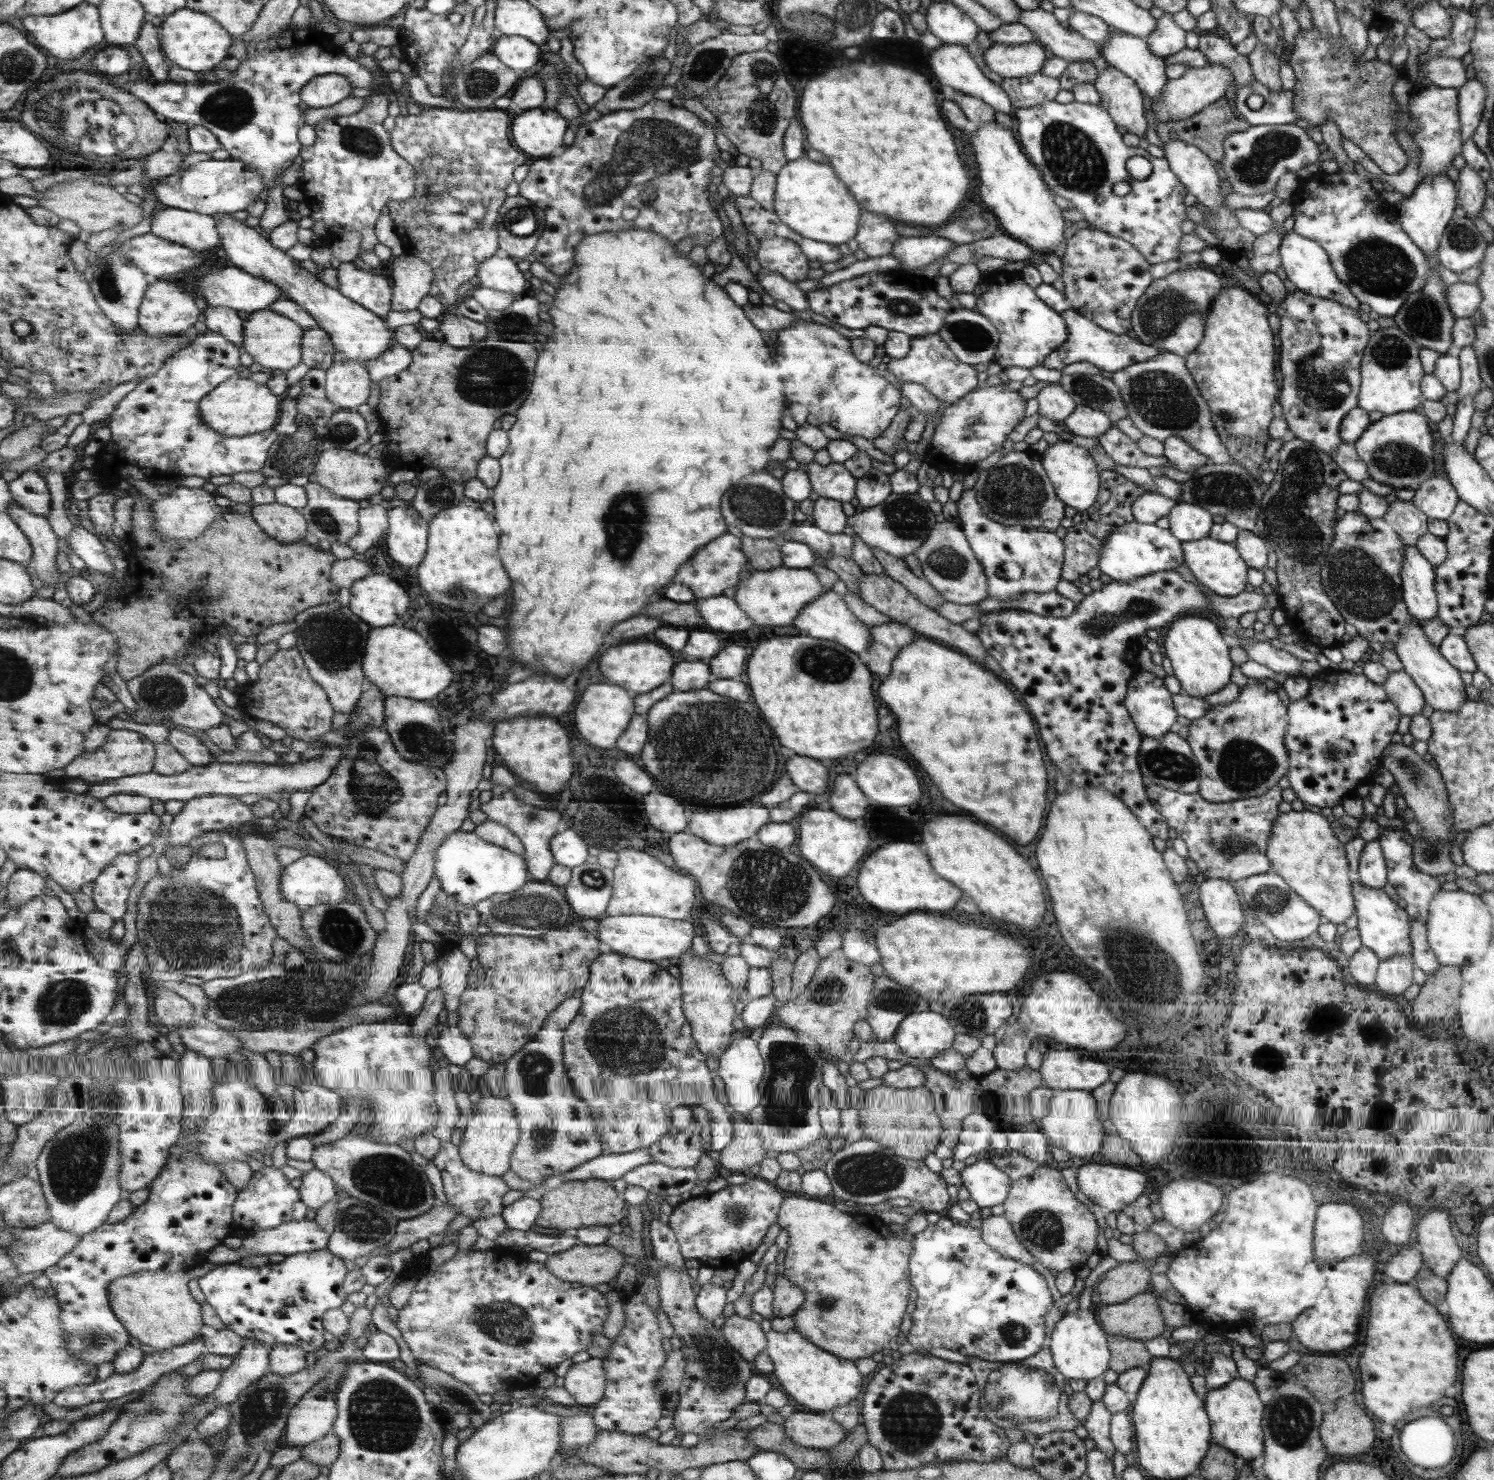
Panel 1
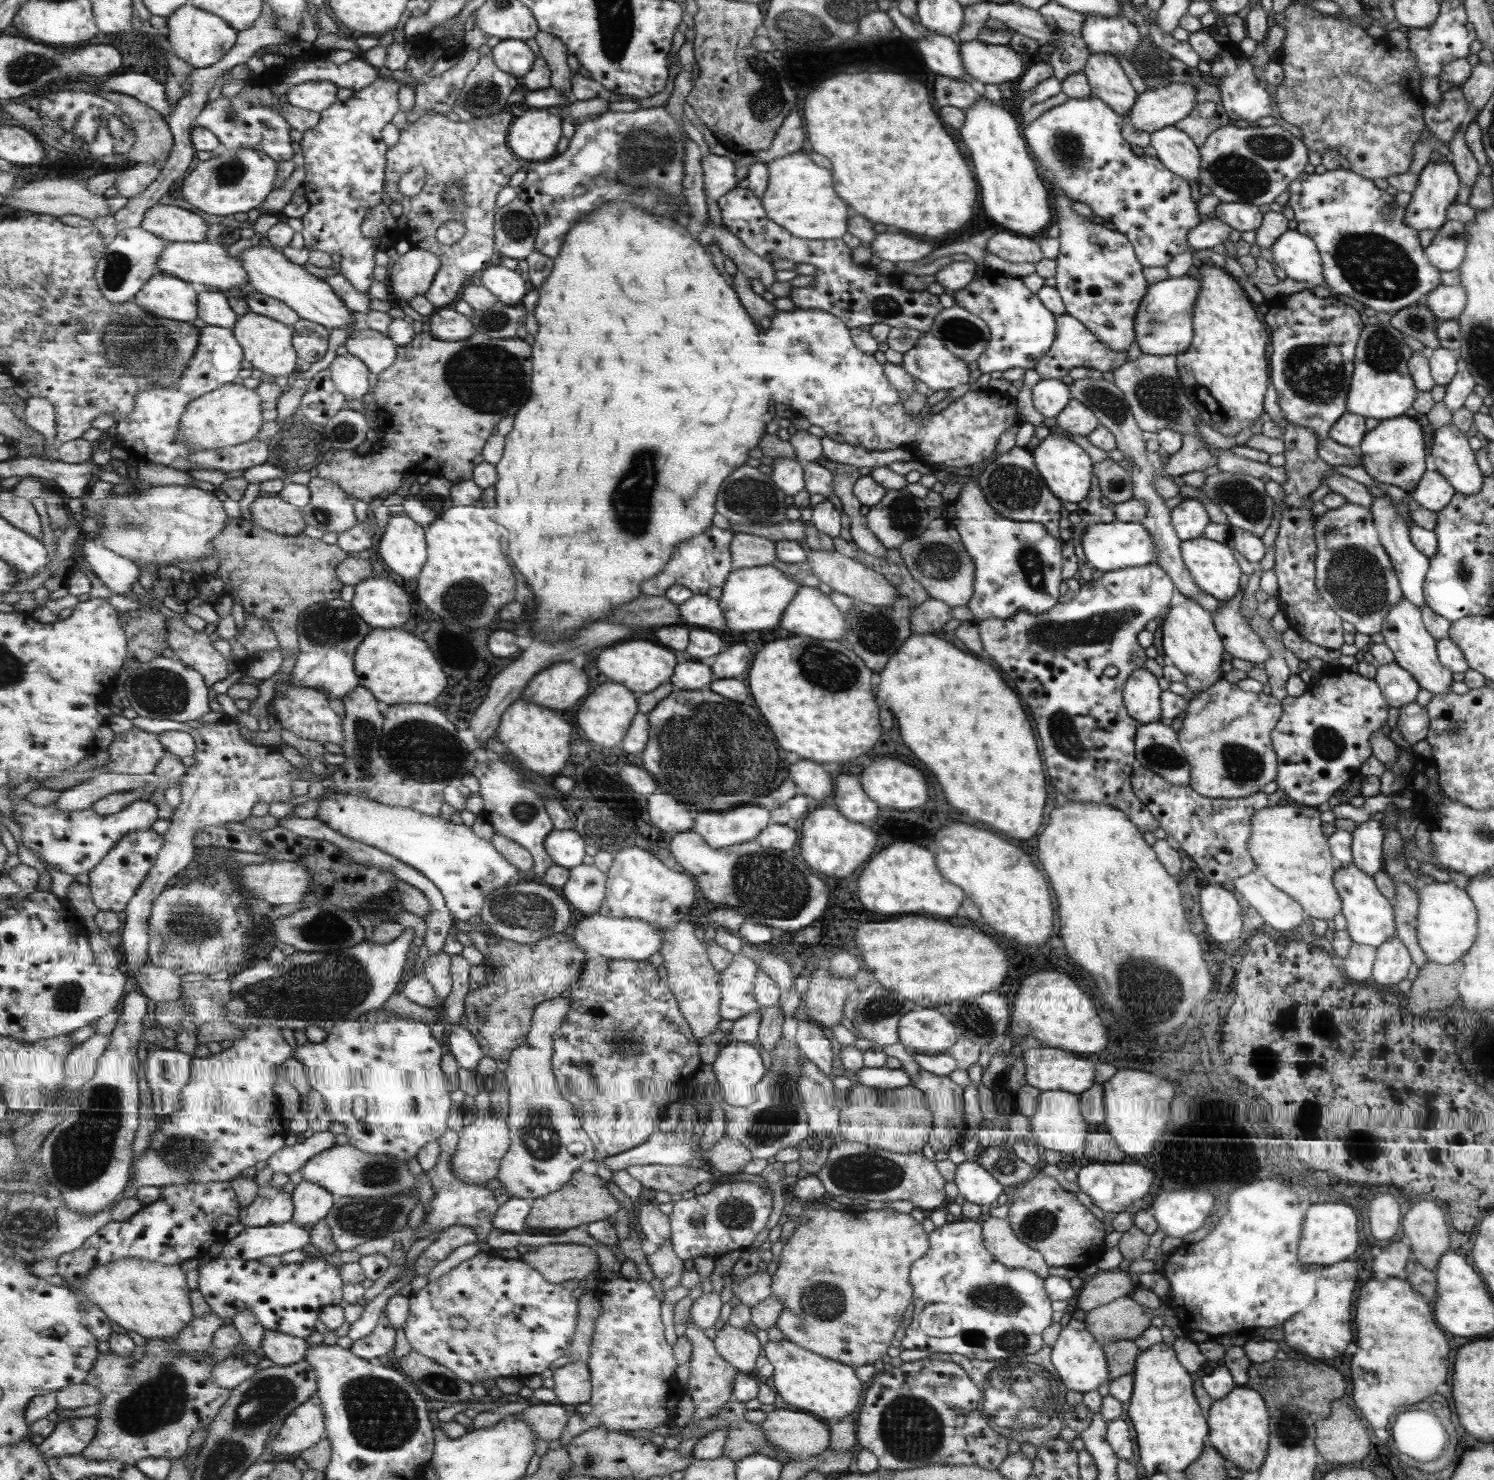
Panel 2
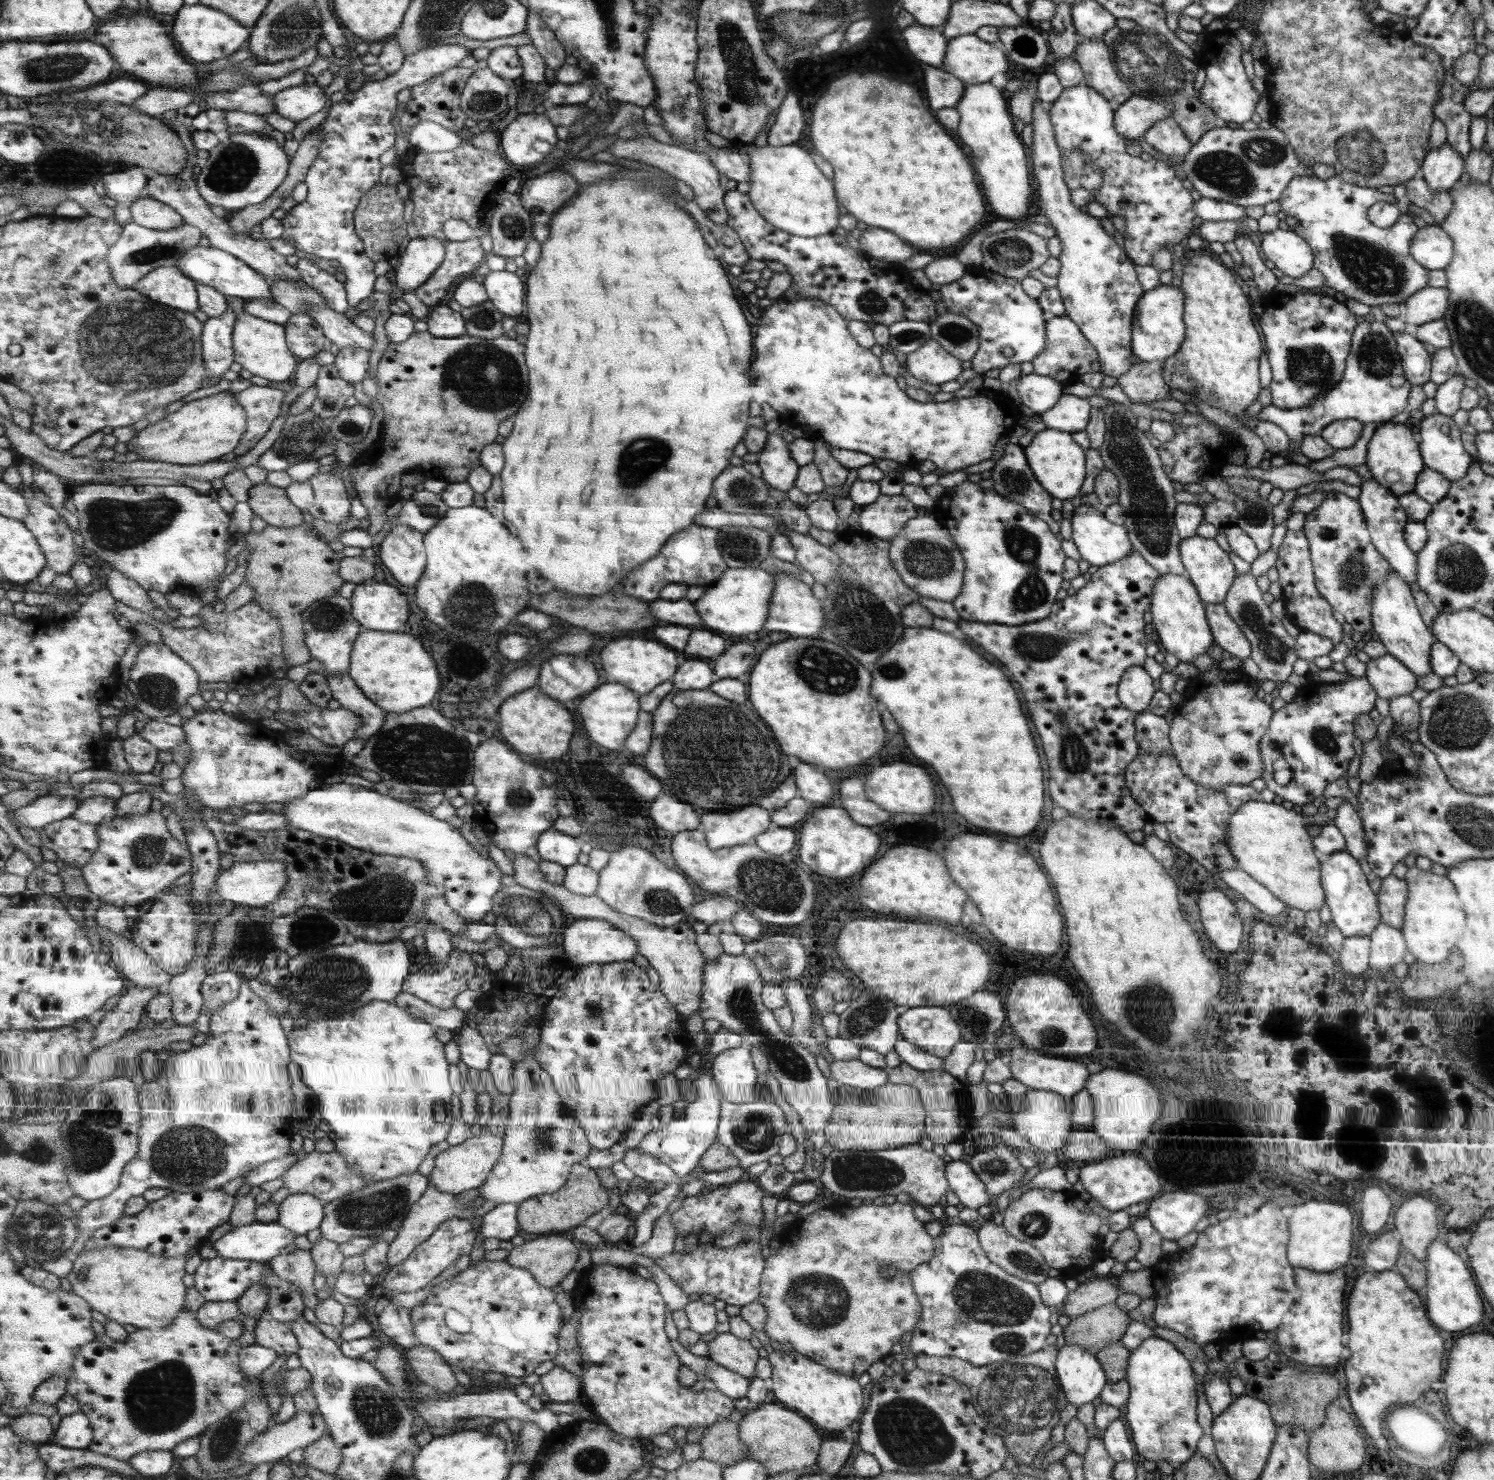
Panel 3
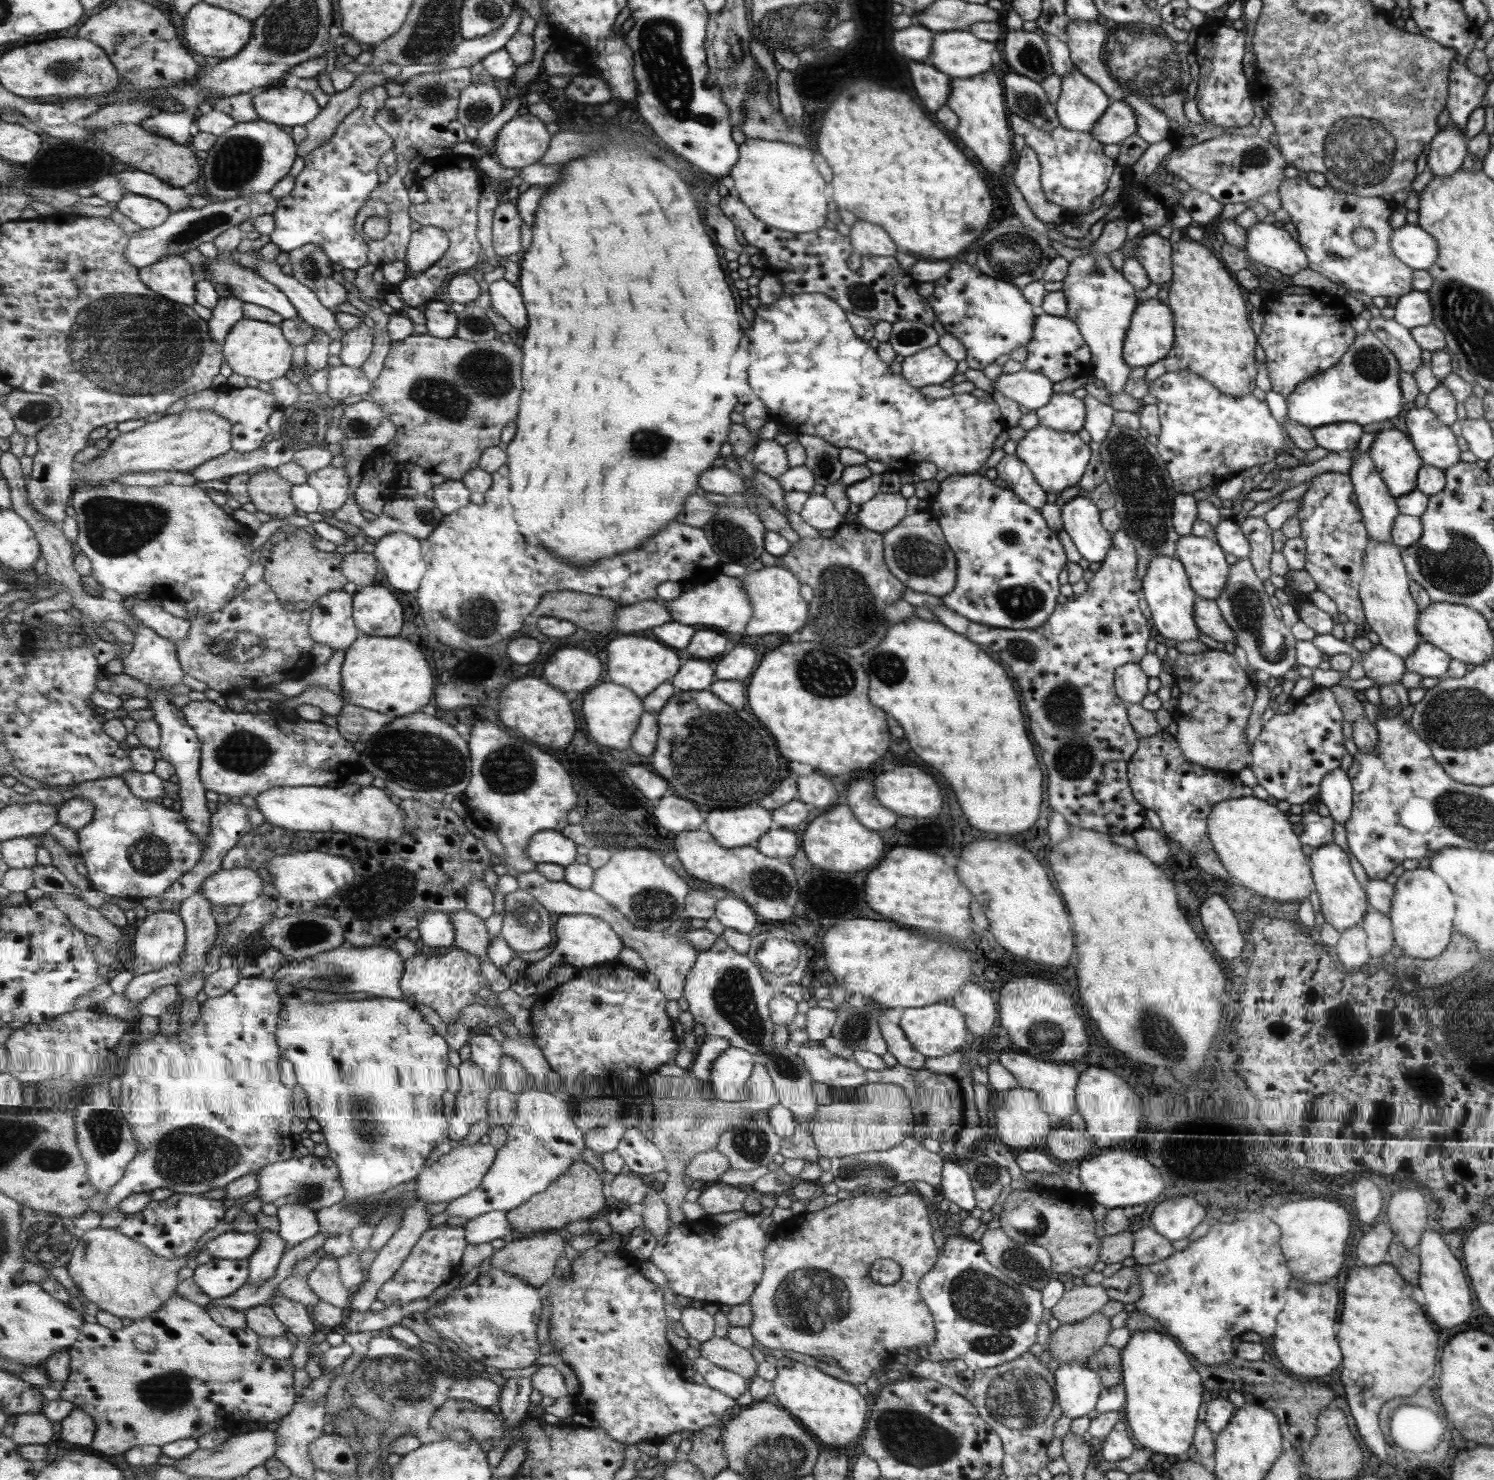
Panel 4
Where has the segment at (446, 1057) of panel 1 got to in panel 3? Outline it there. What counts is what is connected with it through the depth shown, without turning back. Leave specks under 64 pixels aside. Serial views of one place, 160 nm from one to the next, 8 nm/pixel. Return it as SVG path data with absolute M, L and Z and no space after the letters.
M467 1028L461 1034L454 1034L461 1048L462 1062L477 1071L488 1070L493 1052L484 1042L478 1028Z

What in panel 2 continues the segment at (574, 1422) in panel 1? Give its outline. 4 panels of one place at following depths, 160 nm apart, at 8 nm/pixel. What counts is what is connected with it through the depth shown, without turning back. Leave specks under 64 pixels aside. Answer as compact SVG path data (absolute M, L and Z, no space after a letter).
M532 1402L524 1411L514 1415L522 1416L538 1438L547 1442L559 1440L567 1424L567 1410L559 1402Z

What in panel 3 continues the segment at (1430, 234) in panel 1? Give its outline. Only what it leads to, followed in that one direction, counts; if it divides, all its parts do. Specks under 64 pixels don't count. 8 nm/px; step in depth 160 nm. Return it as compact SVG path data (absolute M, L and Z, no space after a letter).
M1446 143L1428 150L1420 174L1430 192L1450 190L1463 172L1463 161L1459 152Z

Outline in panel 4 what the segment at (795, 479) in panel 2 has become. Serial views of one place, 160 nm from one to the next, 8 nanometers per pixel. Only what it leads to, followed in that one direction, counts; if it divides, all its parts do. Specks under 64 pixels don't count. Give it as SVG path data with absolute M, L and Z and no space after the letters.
M761 438L756 442L750 462L753 468L767 473L774 479L789 467L784 446L779 445L774 440L763 440Z

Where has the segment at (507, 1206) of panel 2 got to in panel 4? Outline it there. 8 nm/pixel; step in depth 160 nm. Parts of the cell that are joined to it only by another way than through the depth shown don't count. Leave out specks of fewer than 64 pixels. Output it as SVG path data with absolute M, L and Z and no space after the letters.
M494 1210L467 1221L464 1227L468 1244L494 1244L507 1234L513 1234L515 1230L507 1213L505 1210Z

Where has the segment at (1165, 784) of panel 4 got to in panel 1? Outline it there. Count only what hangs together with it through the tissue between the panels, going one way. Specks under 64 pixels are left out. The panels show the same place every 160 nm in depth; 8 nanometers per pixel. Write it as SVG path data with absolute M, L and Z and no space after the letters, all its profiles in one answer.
M1153 783L1147 784L1145 789L1150 803L1167 822L1172 836L1185 842L1187 856L1205 879L1236 881L1273 869L1268 863L1265 847L1273 820L1279 814L1277 805L1282 801L1277 784L1261 796L1218 803L1203 800L1198 792L1184 793Z

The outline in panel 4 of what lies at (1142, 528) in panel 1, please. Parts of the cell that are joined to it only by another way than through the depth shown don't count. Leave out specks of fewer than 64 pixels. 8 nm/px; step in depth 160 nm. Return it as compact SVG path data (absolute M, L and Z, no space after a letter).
M1075 495L1060 507L1062 529L1067 532L1081 558L1101 562L1113 543L1113 537L1100 523L1100 509L1088 497Z

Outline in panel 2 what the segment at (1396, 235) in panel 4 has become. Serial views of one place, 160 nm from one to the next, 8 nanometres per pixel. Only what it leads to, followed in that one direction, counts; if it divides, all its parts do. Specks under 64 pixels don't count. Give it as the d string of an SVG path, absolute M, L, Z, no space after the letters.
M1447 220L1425 249L1427 260L1440 272L1455 270L1465 254L1464 224Z

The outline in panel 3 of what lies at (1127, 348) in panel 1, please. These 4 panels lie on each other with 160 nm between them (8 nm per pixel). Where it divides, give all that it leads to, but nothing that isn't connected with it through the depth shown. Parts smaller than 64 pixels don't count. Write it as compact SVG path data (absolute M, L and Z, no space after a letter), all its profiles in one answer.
M1067 315L1052 316L1049 320L1045 320L1045 327L1046 347L1031 361L1033 373L1061 382L1061 376L1065 376L1067 372L1071 372L1075 376L1081 376L1088 372L1100 372L1098 354L1095 353L1094 346L1091 346L1070 317Z

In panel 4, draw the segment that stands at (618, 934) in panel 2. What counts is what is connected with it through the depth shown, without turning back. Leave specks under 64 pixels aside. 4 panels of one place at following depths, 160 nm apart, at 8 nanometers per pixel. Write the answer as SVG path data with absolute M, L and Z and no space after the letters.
M562 914L556 922L556 930L558 941L553 951L541 962L528 963L525 978L532 985L536 981L543 981L556 964L568 964L584 973L589 967L595 967L602 963L613 963L617 961L619 952L625 946L622 937L618 935L618 932L615 932L609 922L592 914Z

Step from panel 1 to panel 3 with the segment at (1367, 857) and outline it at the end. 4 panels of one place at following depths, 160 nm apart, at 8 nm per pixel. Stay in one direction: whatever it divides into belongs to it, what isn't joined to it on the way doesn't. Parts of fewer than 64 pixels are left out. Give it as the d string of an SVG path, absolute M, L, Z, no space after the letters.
M1343 799L1343 803L1339 804L1335 809L1332 822L1343 835L1346 846L1345 851L1350 852L1350 855L1355 857L1355 860L1365 859L1366 848L1361 820L1347 799Z

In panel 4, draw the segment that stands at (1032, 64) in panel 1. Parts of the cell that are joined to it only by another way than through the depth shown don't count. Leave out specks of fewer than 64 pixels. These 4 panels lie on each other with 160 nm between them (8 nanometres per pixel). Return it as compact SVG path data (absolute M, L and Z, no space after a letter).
M948 30L933 34L931 65L951 79L967 79L994 68L995 42L975 37L968 30Z

